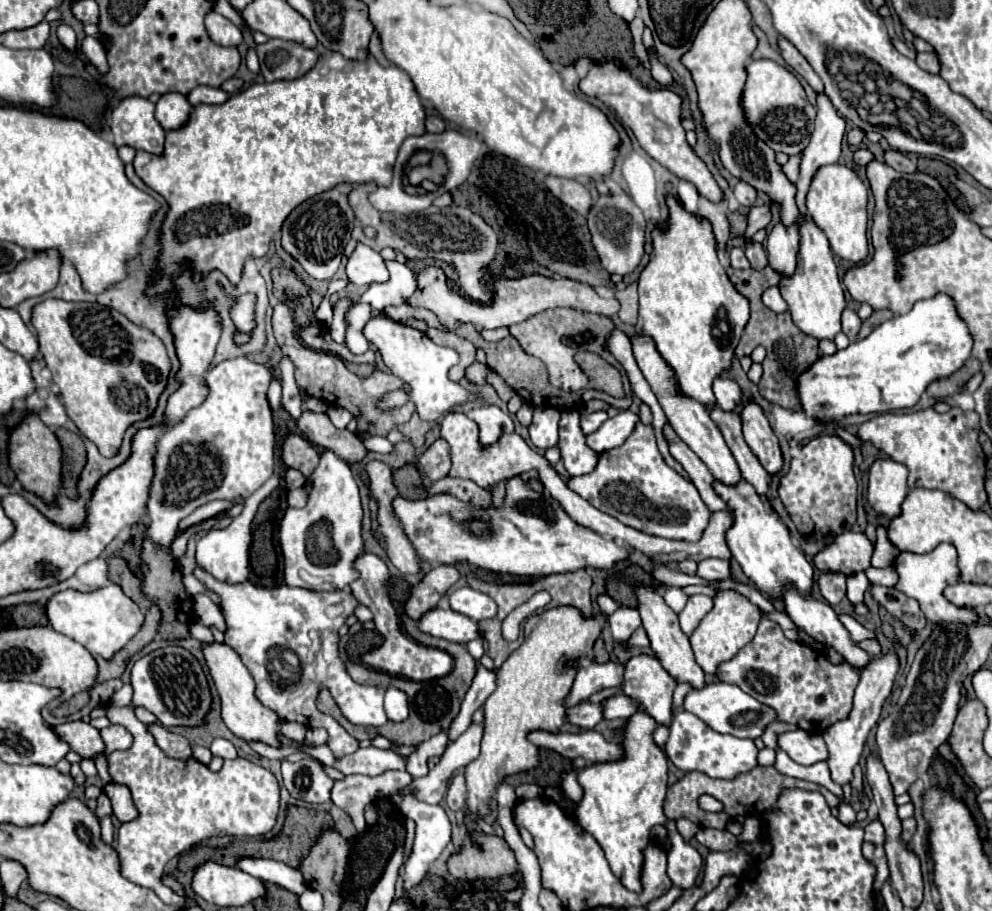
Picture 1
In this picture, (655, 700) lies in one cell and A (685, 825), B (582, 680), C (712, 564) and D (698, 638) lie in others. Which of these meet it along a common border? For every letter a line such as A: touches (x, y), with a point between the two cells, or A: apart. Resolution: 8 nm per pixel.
A: apart
B: touches (623, 675)
C: apart
D: apart

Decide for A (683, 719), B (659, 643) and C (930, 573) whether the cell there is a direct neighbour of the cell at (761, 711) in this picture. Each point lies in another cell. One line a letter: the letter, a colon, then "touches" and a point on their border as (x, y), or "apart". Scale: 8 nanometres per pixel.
A: touches (715, 729)
B: touches (701, 686)
C: apart

